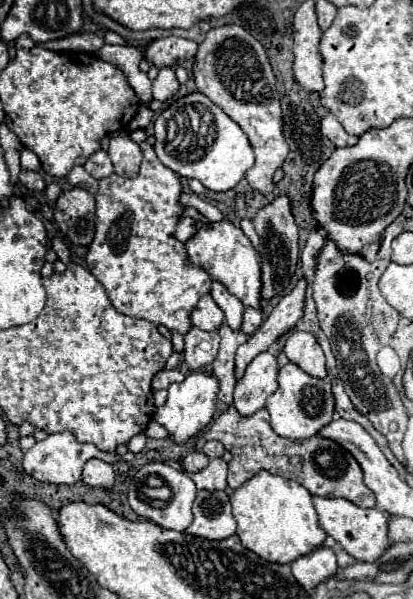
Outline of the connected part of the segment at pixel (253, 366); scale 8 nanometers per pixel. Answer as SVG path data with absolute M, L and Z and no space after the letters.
M262 352L257 358L253 358L243 378L235 386L235 396L233 396L235 410L241 416L251 416L259 408L263 408L267 396L279 388L277 374L279 366L272 353Z

